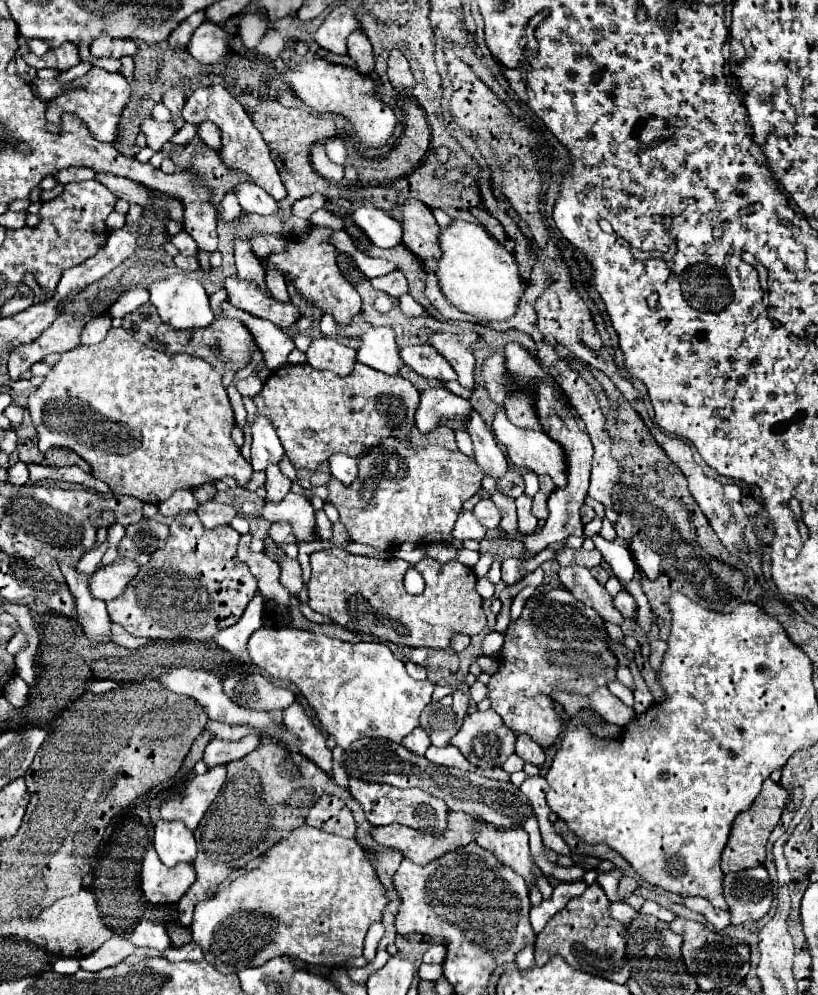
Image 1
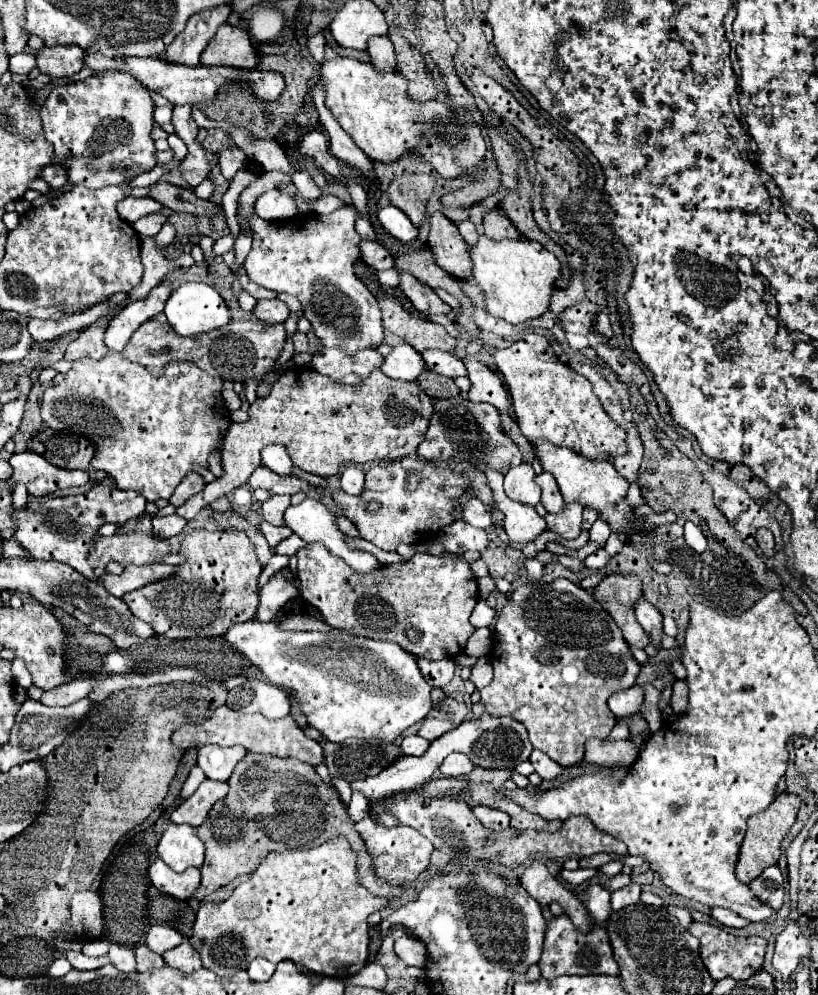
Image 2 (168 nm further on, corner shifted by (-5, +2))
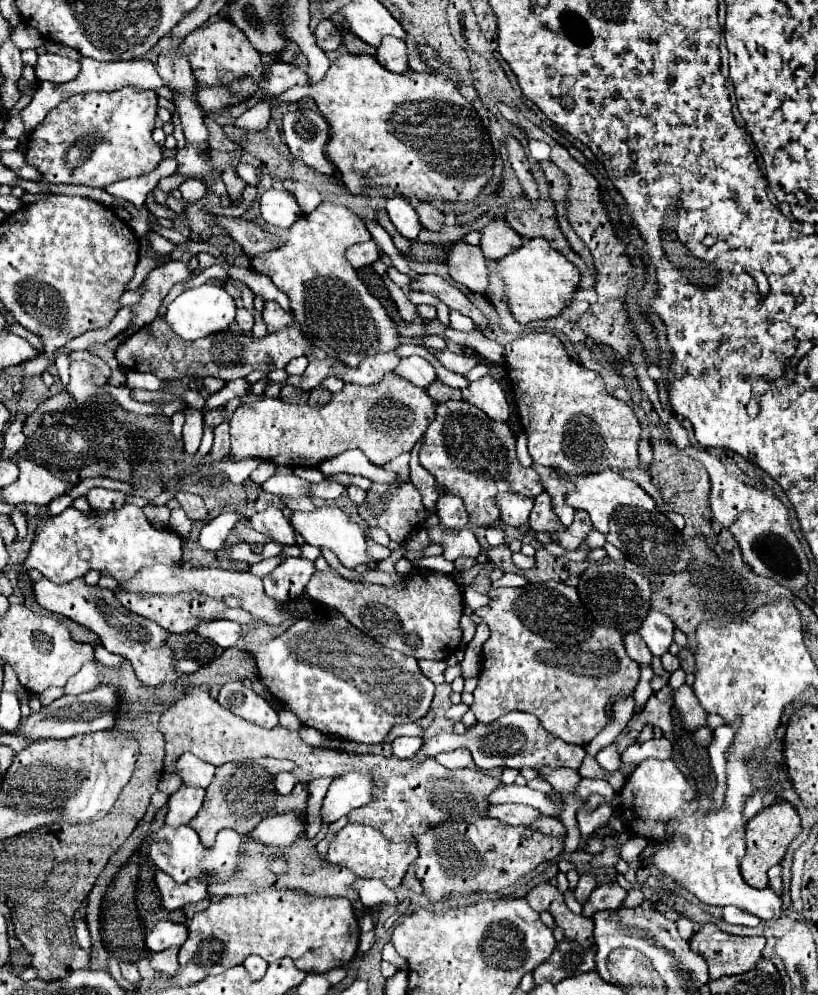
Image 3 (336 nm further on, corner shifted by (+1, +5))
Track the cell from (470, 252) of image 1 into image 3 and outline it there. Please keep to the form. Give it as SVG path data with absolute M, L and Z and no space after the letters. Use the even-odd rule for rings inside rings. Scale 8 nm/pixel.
M543 237L527 239L519 249L509 253L507 257L491 261L491 267L499 271L505 283L505 301L511 309L511 315L519 323L559 315L573 301L573 291L579 283L577 267L571 265L561 253L557 253Z

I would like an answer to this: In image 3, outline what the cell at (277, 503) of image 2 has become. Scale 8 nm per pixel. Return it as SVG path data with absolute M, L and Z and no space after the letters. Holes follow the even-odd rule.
M269 503L263 511L253 515L249 521L255 531L269 533L273 541L279 541L283 545L295 545L295 531L275 503Z

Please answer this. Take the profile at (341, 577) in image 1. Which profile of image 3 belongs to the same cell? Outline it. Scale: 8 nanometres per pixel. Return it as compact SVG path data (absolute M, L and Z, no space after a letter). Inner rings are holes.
M329 567L329 571L315 571L311 575L305 593L339 611L349 623L375 641L415 659L447 659L461 645L463 633L459 629L459 619L463 615L463 591L451 575L415 567L415 573L411 571L403 577L401 587L385 587L347 581Z

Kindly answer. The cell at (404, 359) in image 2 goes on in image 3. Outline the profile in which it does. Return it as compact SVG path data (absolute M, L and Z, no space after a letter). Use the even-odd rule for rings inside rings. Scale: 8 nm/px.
M411 355L411 357L405 357L399 361L399 365L395 367L395 373L407 381L411 381L413 385L425 389L427 385L431 385L437 375L435 375L435 369L431 367L429 361L425 361L423 357L419 355Z

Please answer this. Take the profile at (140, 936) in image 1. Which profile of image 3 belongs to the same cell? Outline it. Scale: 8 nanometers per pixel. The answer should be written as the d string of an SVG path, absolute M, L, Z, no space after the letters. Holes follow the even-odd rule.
M159 921L145 937L147 949L149 951L163 951L169 947L179 947L181 943L185 943L187 937L187 927L181 923L173 923L173 921Z

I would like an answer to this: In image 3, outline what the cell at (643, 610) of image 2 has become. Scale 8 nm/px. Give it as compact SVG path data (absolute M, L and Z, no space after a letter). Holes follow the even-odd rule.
M651 609L639 627L639 635L647 643L649 651L661 657L673 643L673 629L673 621L667 615Z

